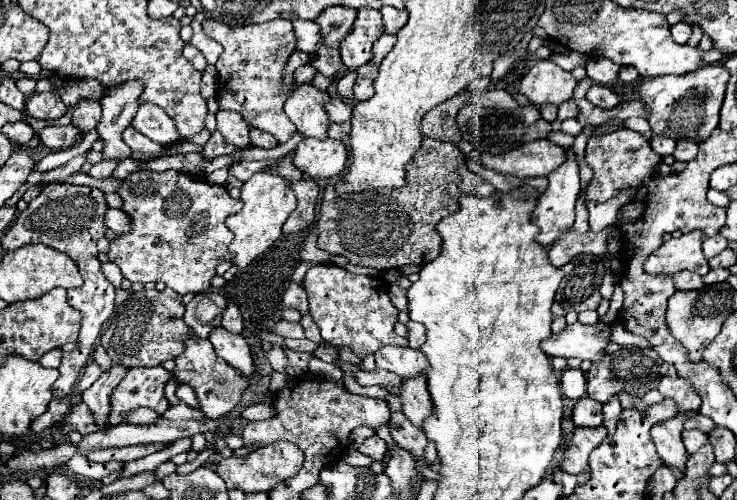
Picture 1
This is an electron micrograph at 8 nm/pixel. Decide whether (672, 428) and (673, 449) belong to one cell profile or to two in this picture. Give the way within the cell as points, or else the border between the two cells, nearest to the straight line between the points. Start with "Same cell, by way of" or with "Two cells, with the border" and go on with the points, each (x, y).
Same cell, by way of (674, 447)

